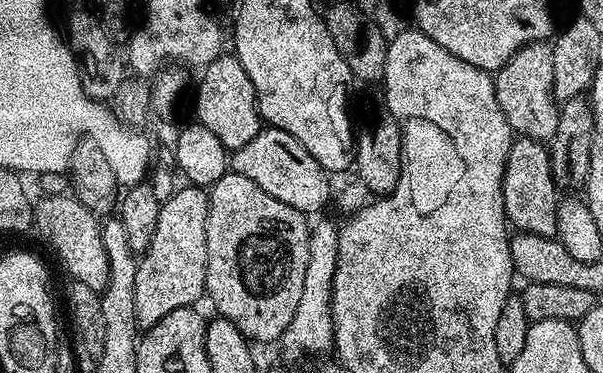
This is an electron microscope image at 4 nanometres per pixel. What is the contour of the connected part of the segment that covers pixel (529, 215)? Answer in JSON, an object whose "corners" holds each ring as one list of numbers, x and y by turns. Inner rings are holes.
{"corners":[[518,137,504,168,503,200,506,221,516,230,552,236,557,233,559,190,553,179,549,151,542,141]]}

